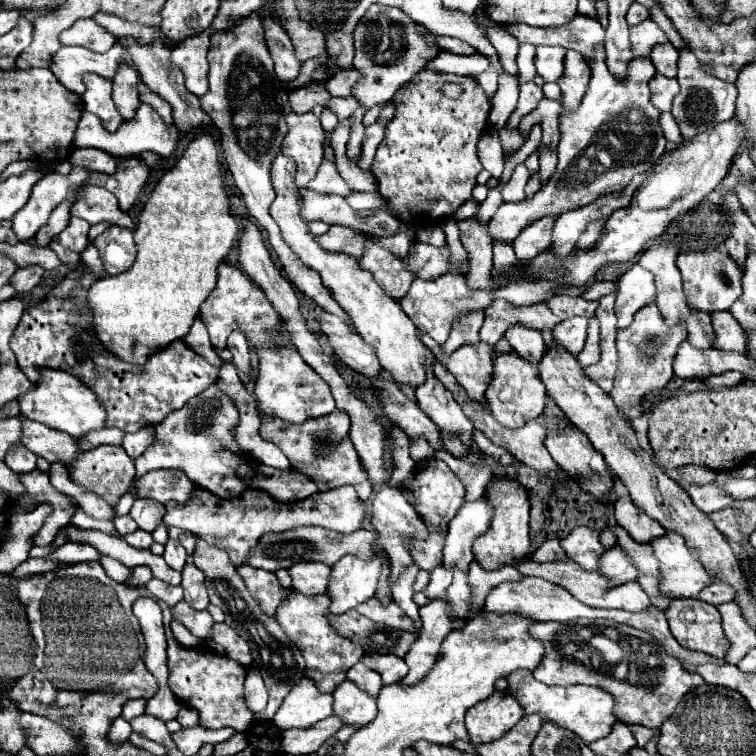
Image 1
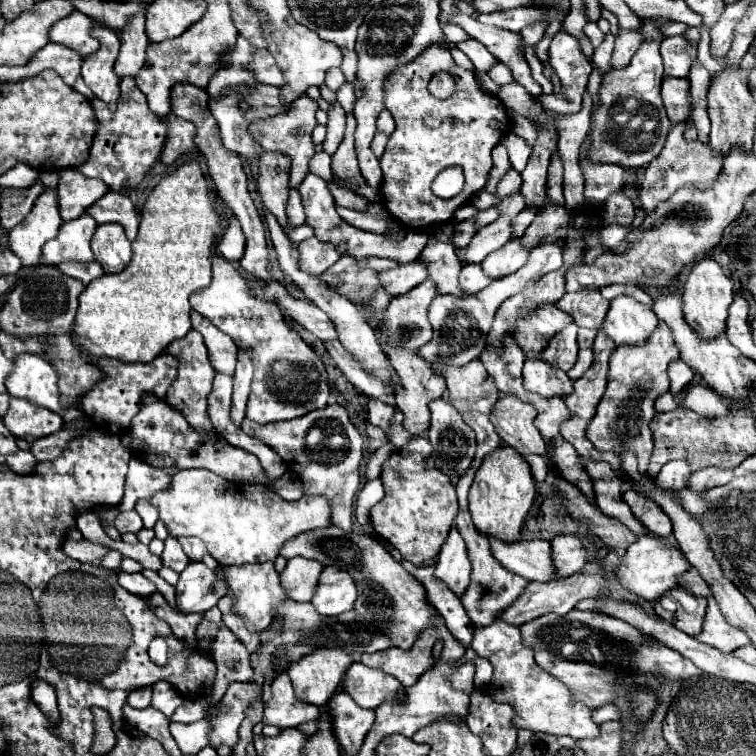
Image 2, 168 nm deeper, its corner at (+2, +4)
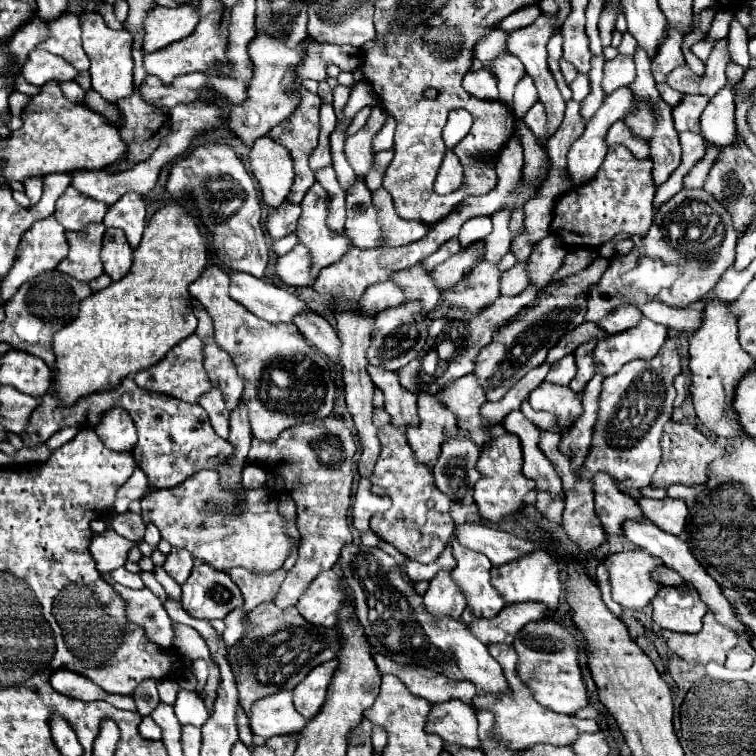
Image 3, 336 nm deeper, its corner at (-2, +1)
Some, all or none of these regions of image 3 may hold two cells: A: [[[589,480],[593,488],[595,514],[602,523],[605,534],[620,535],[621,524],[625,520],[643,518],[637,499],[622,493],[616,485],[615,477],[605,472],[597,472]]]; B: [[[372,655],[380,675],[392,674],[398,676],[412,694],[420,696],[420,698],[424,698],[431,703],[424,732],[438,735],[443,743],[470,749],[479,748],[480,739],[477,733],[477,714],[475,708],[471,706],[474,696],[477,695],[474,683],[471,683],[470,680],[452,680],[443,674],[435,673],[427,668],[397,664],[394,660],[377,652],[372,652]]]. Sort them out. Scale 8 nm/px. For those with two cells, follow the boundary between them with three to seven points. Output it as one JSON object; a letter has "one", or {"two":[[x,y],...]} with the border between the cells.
{"A":"one","B":{"two":[[431,704],[450,699],[459,699],[470,705]]}}

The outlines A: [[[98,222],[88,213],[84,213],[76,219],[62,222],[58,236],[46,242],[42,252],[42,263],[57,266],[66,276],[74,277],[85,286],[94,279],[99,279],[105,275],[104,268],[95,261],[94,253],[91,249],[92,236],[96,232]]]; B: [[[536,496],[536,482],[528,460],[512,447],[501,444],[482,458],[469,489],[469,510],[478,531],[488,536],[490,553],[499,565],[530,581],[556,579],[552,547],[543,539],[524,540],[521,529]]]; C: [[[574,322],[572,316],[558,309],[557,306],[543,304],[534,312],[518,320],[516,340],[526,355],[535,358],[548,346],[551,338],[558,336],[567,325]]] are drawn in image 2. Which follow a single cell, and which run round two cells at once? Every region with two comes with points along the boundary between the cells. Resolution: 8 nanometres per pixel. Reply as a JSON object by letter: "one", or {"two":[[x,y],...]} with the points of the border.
{"A":{"two":[[94,261],[88,263],[65,261],[56,265]]},"B":{"two":[[488,536],[495,536],[506,541],[521,538]]},"C":"one"}

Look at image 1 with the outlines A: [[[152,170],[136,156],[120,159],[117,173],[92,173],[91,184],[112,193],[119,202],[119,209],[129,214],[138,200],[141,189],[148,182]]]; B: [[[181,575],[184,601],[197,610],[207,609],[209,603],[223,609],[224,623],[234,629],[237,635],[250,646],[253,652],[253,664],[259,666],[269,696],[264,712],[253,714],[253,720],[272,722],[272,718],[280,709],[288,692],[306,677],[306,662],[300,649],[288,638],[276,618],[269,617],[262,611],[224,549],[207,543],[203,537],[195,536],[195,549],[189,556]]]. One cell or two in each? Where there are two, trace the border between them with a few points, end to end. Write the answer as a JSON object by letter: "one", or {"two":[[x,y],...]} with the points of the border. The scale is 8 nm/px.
{"A":"one","B":{"two":[[189,560],[203,573],[209,602]]}}

